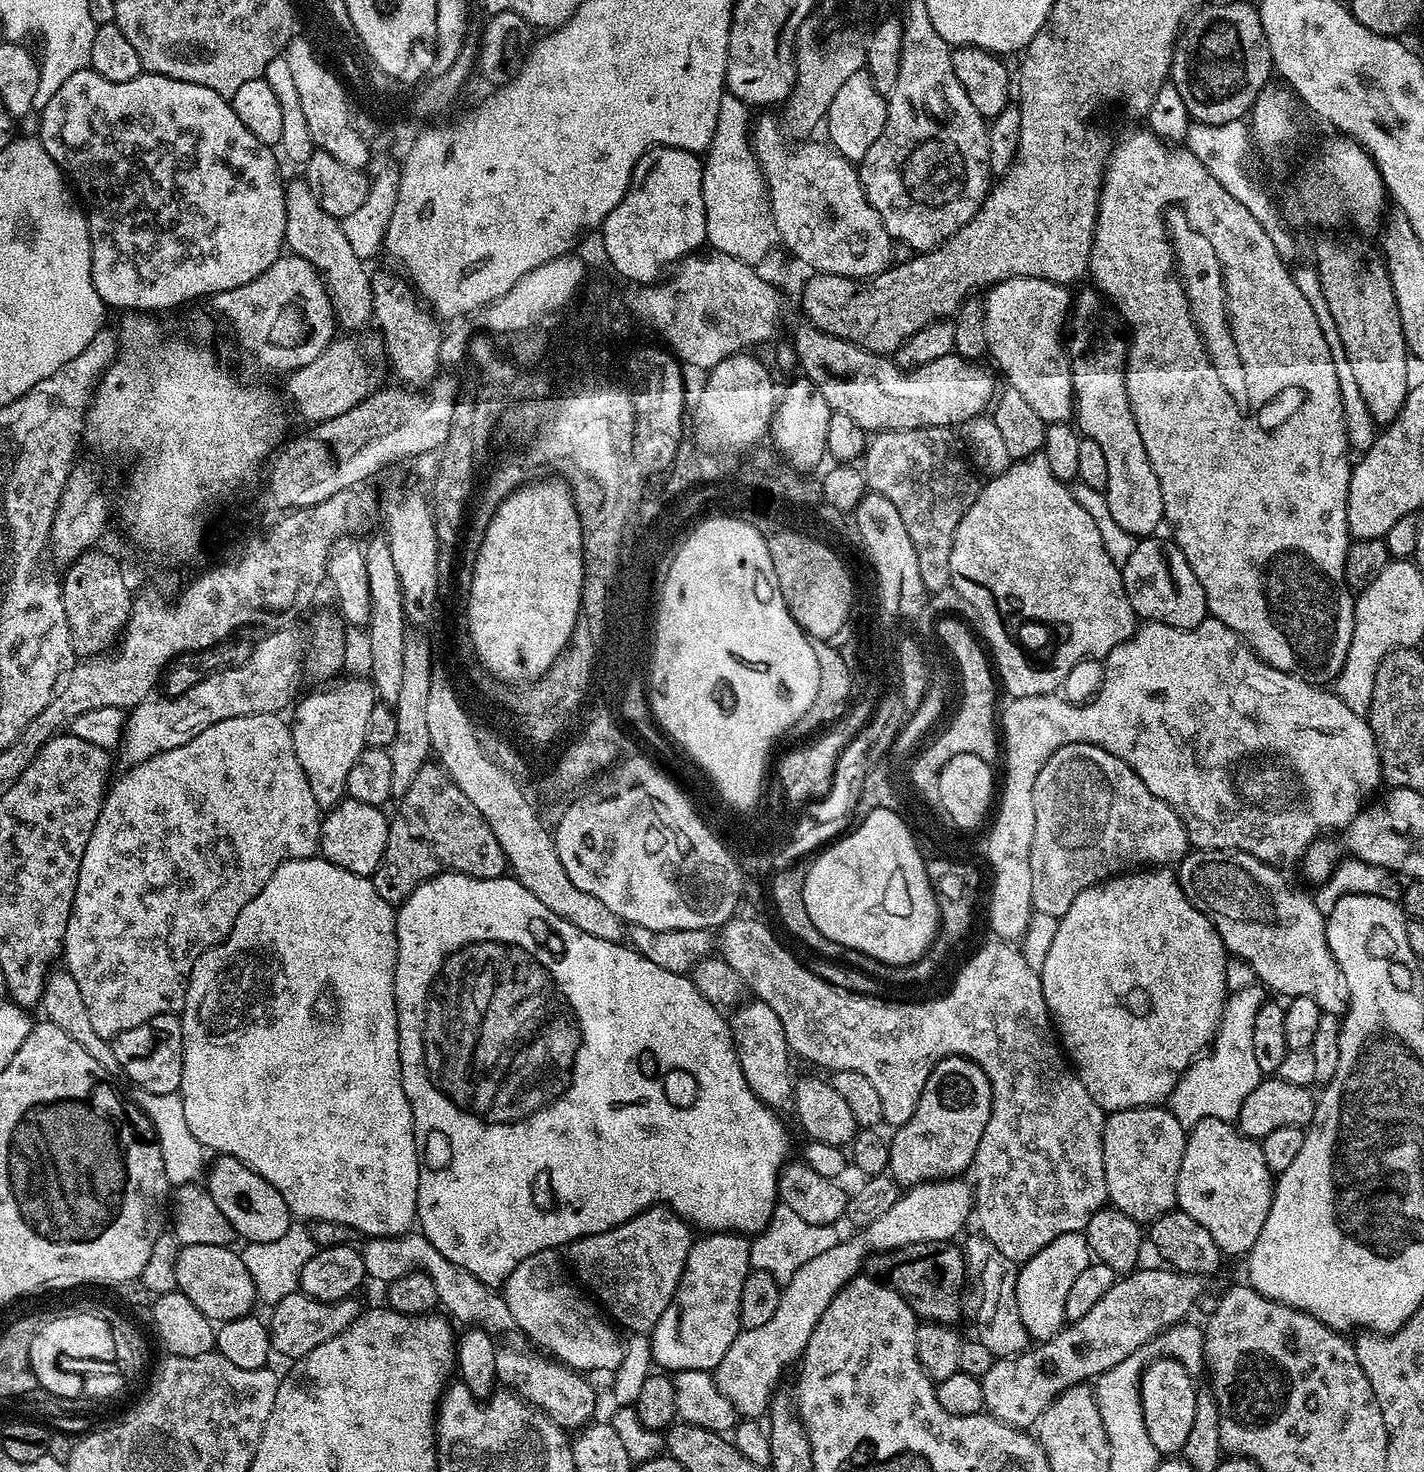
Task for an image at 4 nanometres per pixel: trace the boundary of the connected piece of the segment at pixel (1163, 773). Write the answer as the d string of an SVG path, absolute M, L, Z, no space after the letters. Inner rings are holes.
M1206 619L1198 626L1193 628L1175 628L1174 626L1166 626L1162 622L1154 622L1149 620L1141 623L1137 627L1136 632L1126 642L1122 642L1114 650L1110 650L1110 654L1105 656L1102 661L1104 667L1104 681L1100 684L1100 689L1096 692L1096 697L1089 704L1071 704L1068 700L1063 700L1060 694L1049 694L1046 696L1018 696L1009 699L1008 705L1003 705L1002 716L1004 712L1004 728L1002 724L1002 768L1004 764L1004 789L1002 787L998 792L998 804L1000 800L1000 809L996 812L996 821L992 824L992 833L988 836L988 860L992 863L992 872L996 875L996 881L992 884L992 928L997 932L999 939L1004 942L1016 942L1024 935L1024 931L1028 928L1028 923L1033 914L1032 895L1030 894L1030 842L1034 842L1034 782L1038 778L1038 770L1042 770L1042 766L1046 766L1046 762L1058 750L1062 750L1062 746L1070 746L1071 744L1089 744L1090 746L1098 746L1102 750L1106 750L1110 754L1114 754L1114 758L1122 758L1122 762L1126 762L1126 766L1130 766L1130 770L1134 770L1134 774L1138 774L1138 778L1142 778L1142 782L1146 782L1146 790L1150 790L1150 794L1154 794L1154 798L1162 798L1162 802L1166 802L1178 814L1178 818L1183 822L1185 830L1188 832L1188 842L1193 849L1197 848L1217 848L1223 852L1245 852L1259 860L1265 860L1267 864L1273 866L1285 866L1284 864L1292 864L1301 859L1308 847L1321 839L1331 828L1343 830L1348 827L1348 823L1355 818L1360 812L1362 805L1365 803L1364 796L1368 796L1375 790L1379 784L1382 784L1380 774L1380 759L1378 758L1378 746L1374 742L1374 734L1370 730L1367 719L1365 717L1354 714L1354 710L1350 710L1350 706L1346 706L1346 702L1342 702L1335 691L1329 690L1327 687L1311 684L1297 676L1291 676L1289 672L1278 670L1274 666L1270 666L1265 660L1261 660L1251 648L1248 647L1242 637L1234 630L1230 630L1230 626L1226 626L1222 622L1214 619Z

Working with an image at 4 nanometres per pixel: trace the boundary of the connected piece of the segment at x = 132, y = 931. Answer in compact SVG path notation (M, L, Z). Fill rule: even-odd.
M267 712L266 714L250 714L242 718L226 718L226 722L217 722L214 726L202 730L198 738L190 738L186 746L174 746L165 752L154 754L141 764L135 764L123 774L117 775L109 787L102 810L98 814L98 822L94 822L94 830L90 834L90 842L86 842L86 854L82 854L82 866L78 870L78 886L72 903L70 922L66 926L66 938L62 953L66 970L78 982L78 990L82 993L82 1002L86 1002L86 1010L90 1014L90 1023L97 1034L111 1041L126 1030L134 1030L134 1026L142 1026L142 1022L150 1022L158 1014L179 1014L184 1010L184 999L188 989L188 979L194 970L194 962L206 954L214 945L221 944L230 934L238 914L242 914L242 906L250 902L270 882L270 874L282 866L287 860L310 860L317 855L320 846L320 822L322 810L318 802L314 802L314 794L310 791L310 782L306 782L306 774L302 770L302 762L298 762L298 754L294 754L292 730L283 715Z

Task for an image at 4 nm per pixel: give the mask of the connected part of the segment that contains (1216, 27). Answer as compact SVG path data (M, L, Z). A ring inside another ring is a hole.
M1208 2L1191 13L1176 39L1170 80L1182 94L1182 102L1186 102L1188 115L1195 123L1229 124L1251 113L1256 95L1269 83L1273 72L1257 5Z

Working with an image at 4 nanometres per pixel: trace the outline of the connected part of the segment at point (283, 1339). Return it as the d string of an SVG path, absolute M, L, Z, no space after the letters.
M299 1290L294 1294L286 1294L286 1298L282 1298L282 1302L271 1305L272 1317L267 1317L266 1320L273 1353L277 1357L279 1355L289 1356L289 1361L292 1362L310 1354L310 1350L314 1350L314 1346L322 1346L322 1342L342 1334L342 1330L346 1330L354 1323L358 1315L356 1302L352 1298L338 1302L318 1302Z

